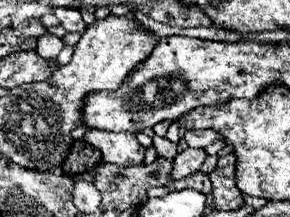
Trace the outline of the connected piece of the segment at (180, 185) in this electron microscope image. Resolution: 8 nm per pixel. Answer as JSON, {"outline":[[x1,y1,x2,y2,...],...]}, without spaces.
{"outline":[[196,171,196,173,180,179,180,181,174,181,172,187,174,187,176,191,178,191,178,189,184,189,184,187,192,187,192,189,202,191,202,193,206,193,206,195,210,195,210,191,212,191,212,183,210,183,208,175,202,173,202,171]]}

